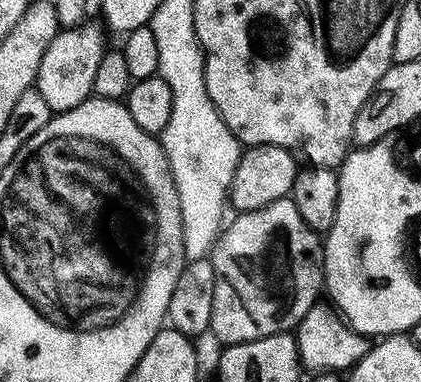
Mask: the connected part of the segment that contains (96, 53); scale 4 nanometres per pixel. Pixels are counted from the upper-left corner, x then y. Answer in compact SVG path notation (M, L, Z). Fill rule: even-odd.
M83 22L72 30L60 29L53 44L45 48L45 56L41 56L41 68L35 77L35 86L41 92L41 96L45 96L51 111L77 108L77 104L92 97L93 79L104 52L103 30L97 23Z

